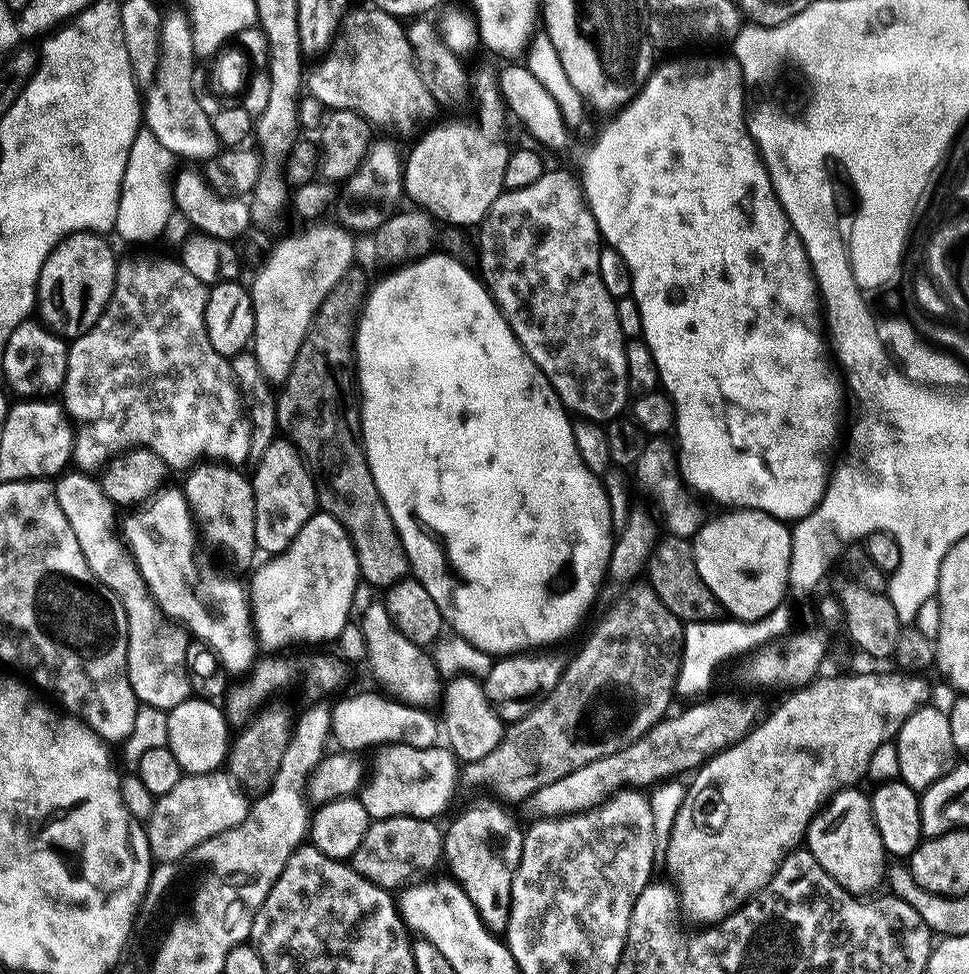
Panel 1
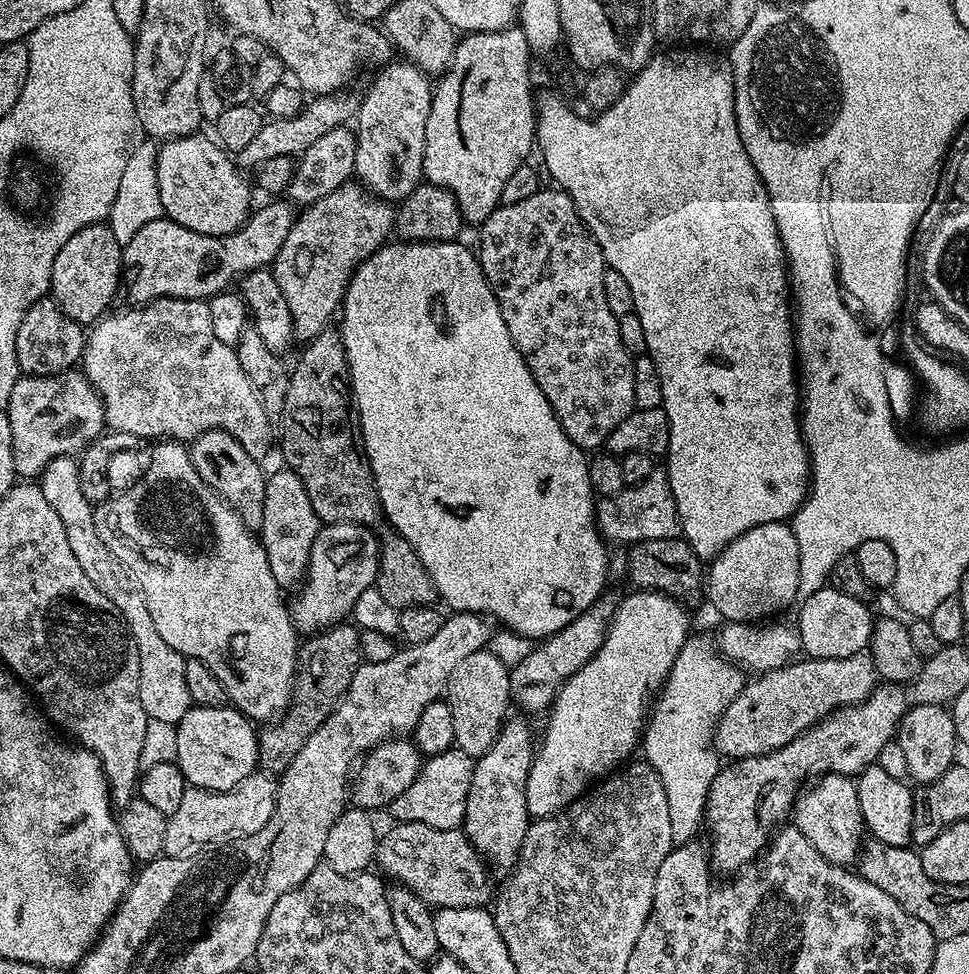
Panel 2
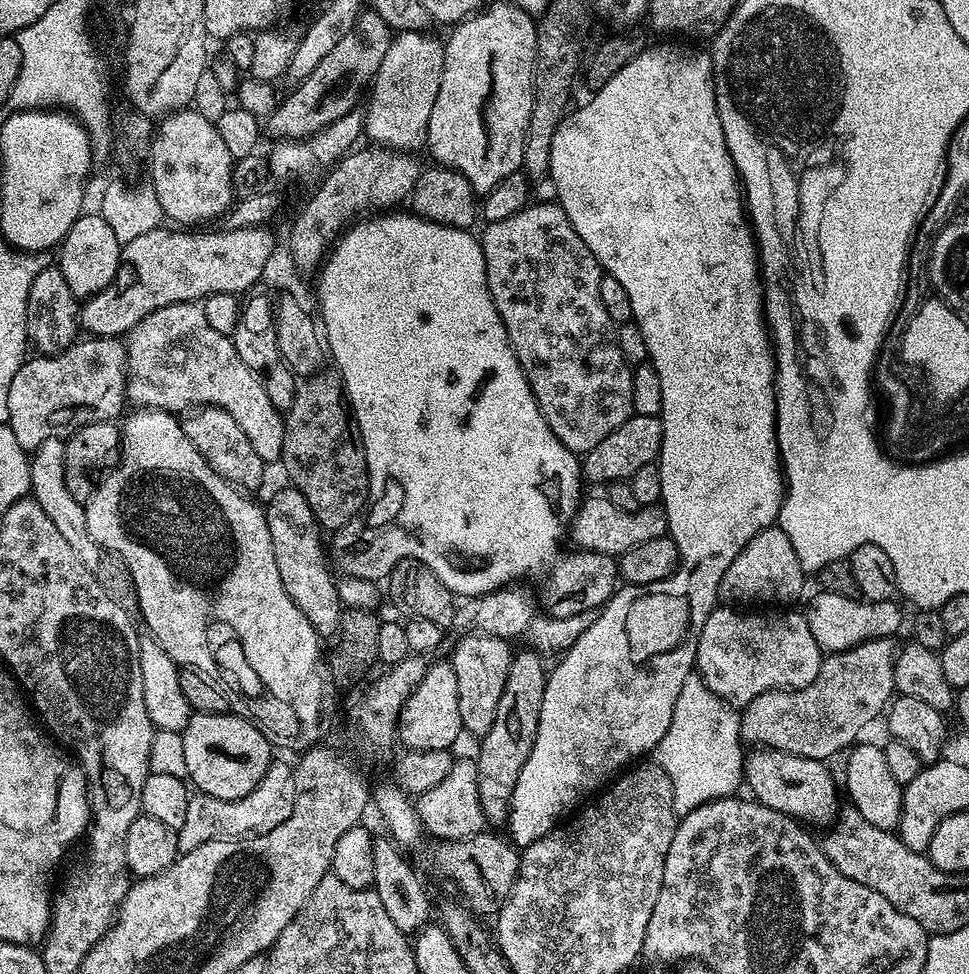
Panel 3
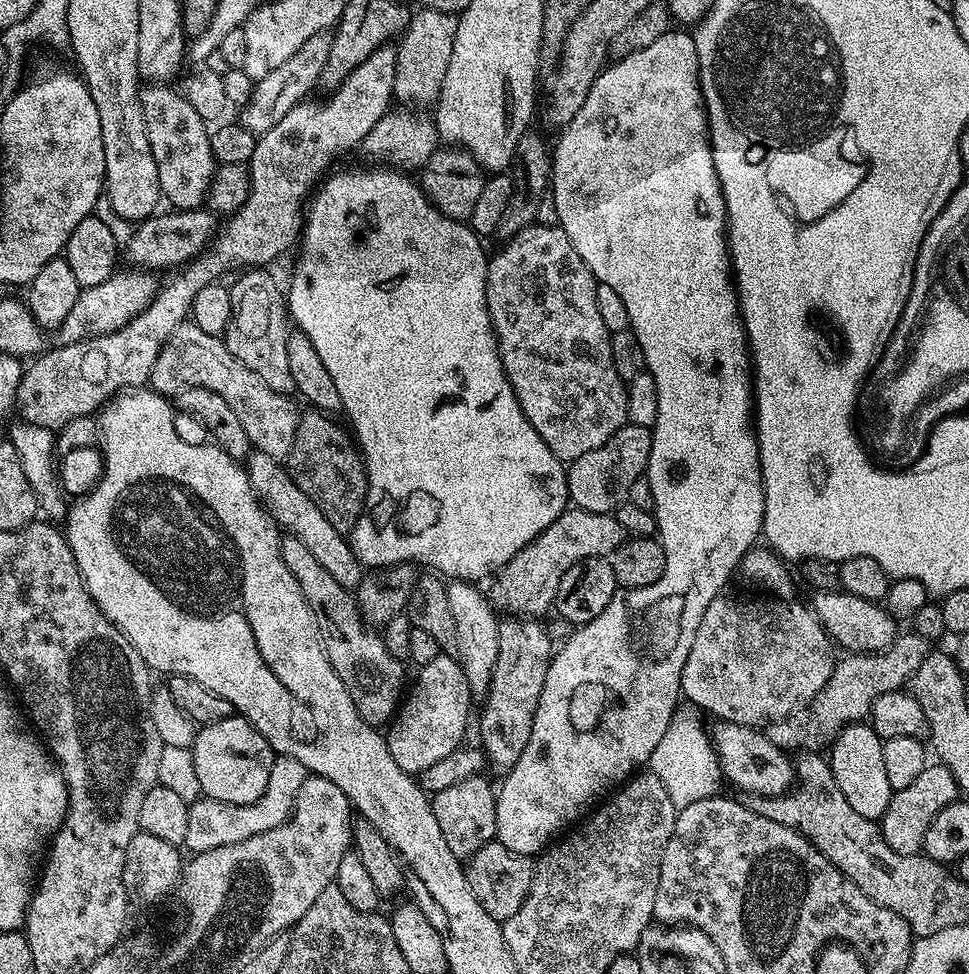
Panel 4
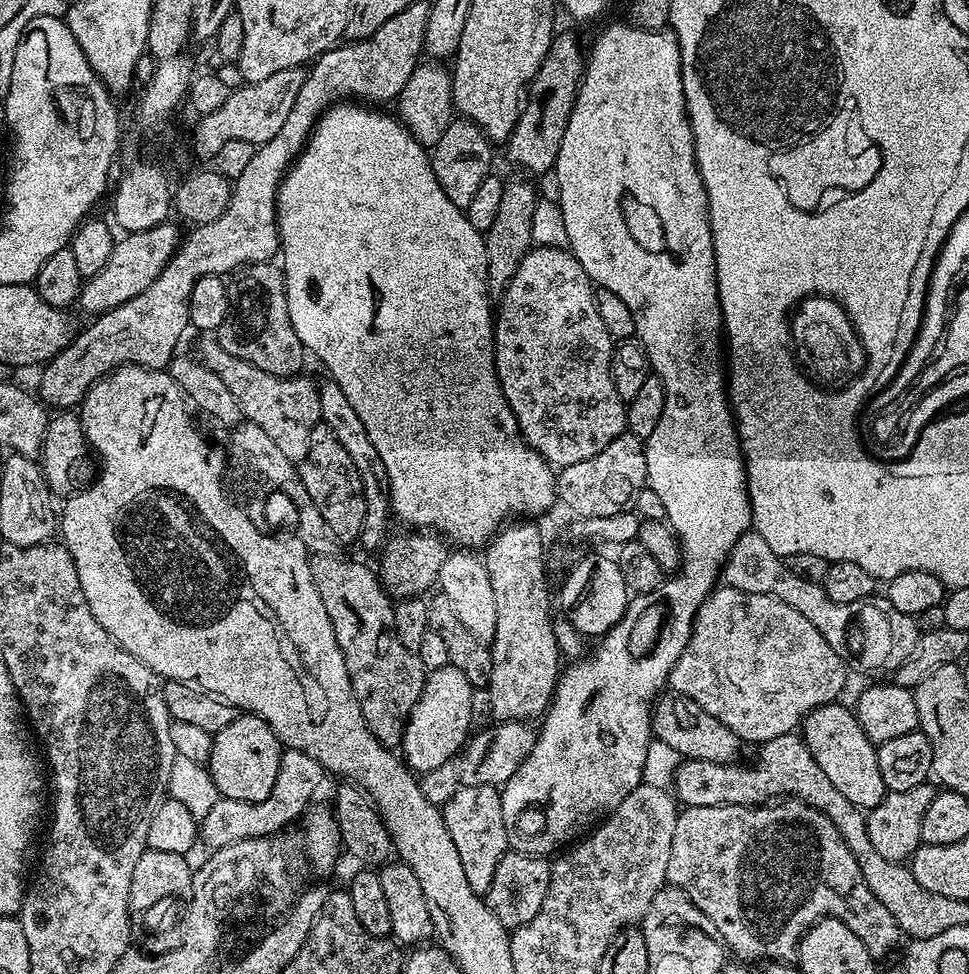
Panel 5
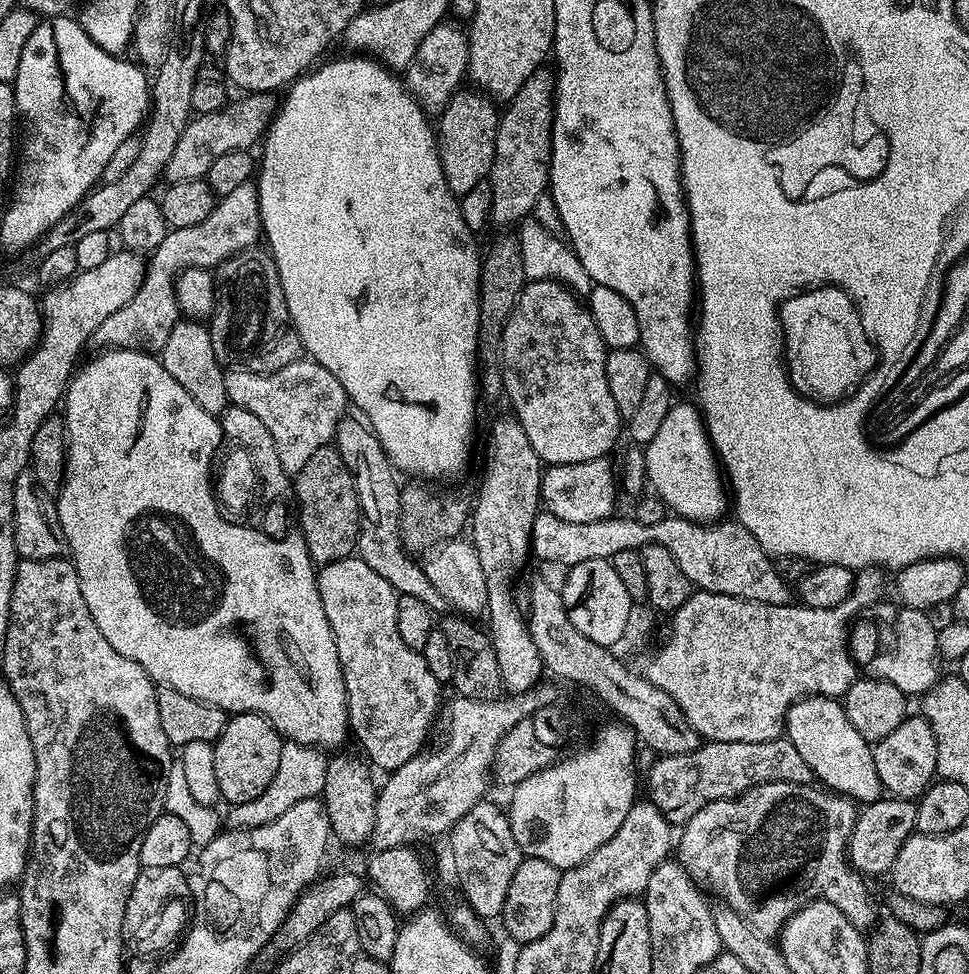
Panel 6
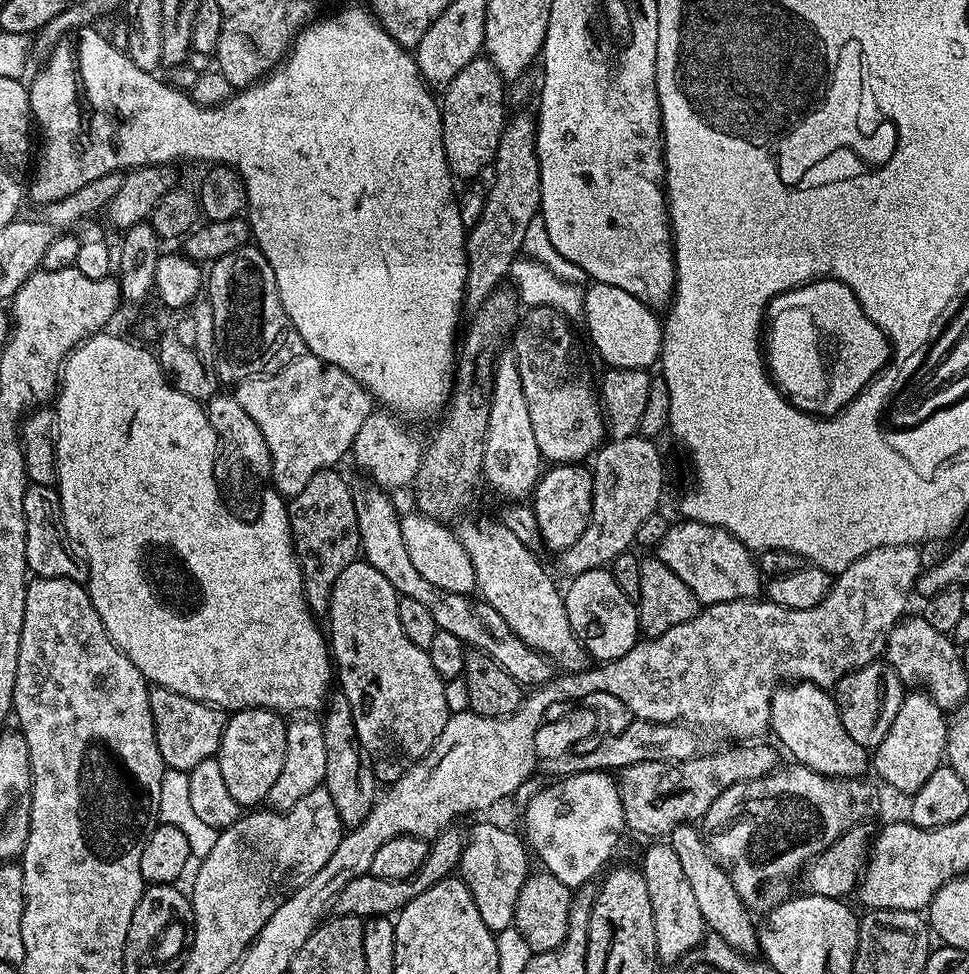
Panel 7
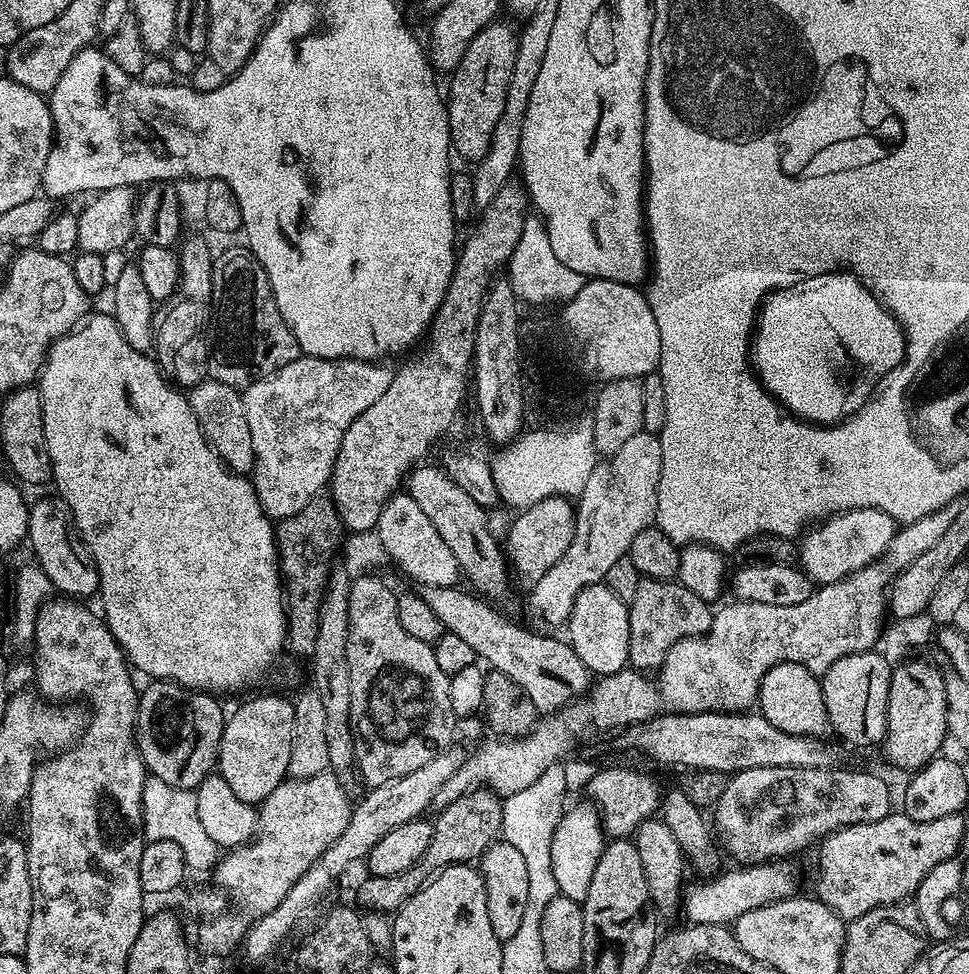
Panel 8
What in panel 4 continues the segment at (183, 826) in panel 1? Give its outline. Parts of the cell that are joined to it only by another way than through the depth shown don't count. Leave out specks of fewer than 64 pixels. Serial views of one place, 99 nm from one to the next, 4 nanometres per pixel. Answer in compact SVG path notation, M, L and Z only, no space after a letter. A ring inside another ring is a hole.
M277 755L274 766L270 770L270 782L266 782L266 790L262 798L253 804L231 804L201 798L188 805L189 824L186 825L186 838L183 842L189 853L218 850L218 846L234 846L234 842L246 842L246 838L254 838L254 834L266 834L266 830L274 830L274 826L282 826L296 810L298 790L302 790L302 782L309 778L309 771L298 758Z

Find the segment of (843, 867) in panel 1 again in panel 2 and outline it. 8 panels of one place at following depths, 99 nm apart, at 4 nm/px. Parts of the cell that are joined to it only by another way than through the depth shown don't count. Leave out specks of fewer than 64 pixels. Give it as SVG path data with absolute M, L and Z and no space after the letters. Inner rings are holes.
M830 772L819 777L812 789L801 791L796 797L791 819L801 834L832 864L848 866L859 857L862 837L865 835L862 810L858 806L856 780L850 776L840 776Z

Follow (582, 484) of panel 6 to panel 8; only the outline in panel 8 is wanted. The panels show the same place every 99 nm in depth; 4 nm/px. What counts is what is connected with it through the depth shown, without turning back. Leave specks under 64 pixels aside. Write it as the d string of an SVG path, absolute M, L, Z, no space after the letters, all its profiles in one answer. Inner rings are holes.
M563 496L542 498L542 502L534 502L534 506L523 509L520 516L512 524L506 540L506 559L514 569L514 576L521 580L525 586L531 586L566 554L566 546L574 538L576 529L576 509L571 499Z

